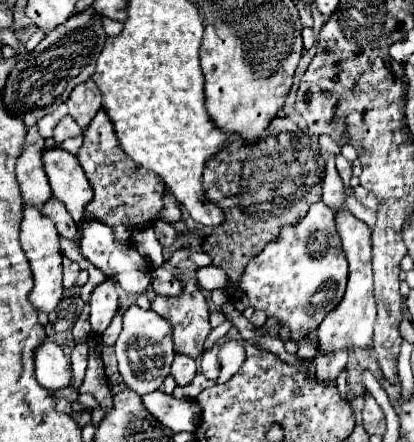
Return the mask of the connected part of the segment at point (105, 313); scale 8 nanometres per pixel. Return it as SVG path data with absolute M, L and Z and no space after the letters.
M106 277L100 285L96 285L90 293L88 305L90 305L90 325L96 333L102 333L118 309L116 279Z

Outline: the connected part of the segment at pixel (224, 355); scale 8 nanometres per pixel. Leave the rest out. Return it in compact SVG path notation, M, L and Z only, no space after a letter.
M228 341L218 353L218 361L222 365L222 373L216 383L226 383L240 369L240 363L244 363L244 349L240 349L236 341Z

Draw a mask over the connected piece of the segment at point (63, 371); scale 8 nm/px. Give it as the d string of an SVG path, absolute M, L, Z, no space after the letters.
M44 339L34 351L36 379L46 389L62 389L72 383L70 363L60 345Z

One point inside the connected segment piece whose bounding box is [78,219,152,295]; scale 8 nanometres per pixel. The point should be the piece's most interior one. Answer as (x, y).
(121, 260)

